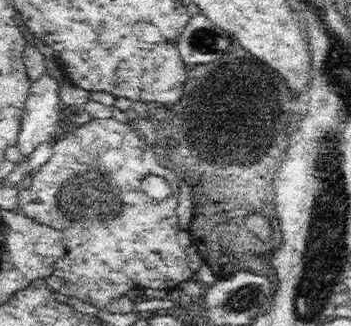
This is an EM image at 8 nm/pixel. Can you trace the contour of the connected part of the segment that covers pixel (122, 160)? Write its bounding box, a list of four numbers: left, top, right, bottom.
[18,116,194,310]

